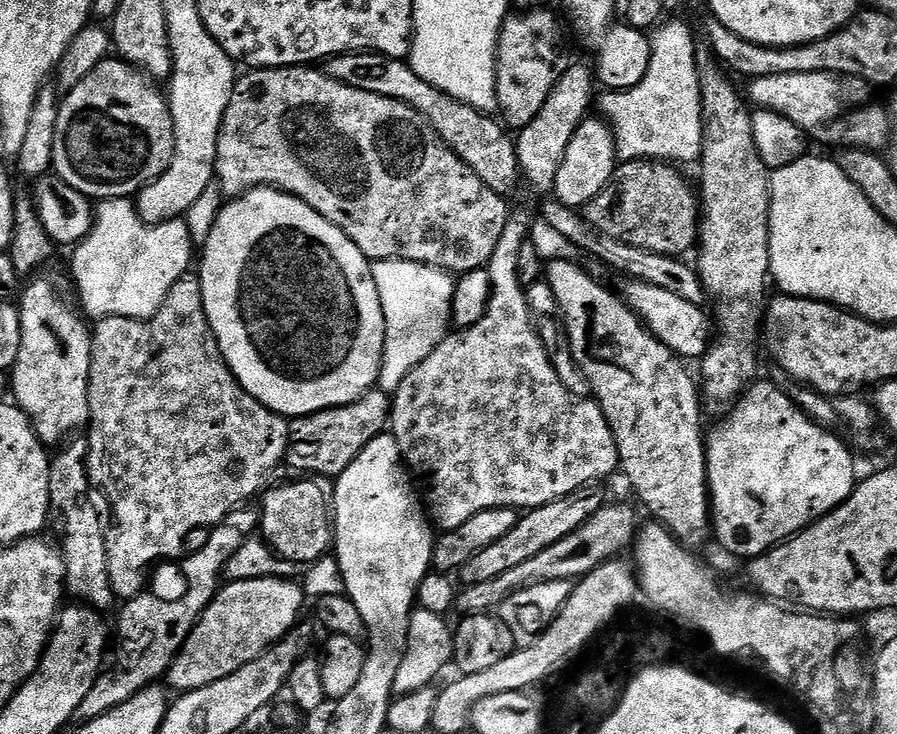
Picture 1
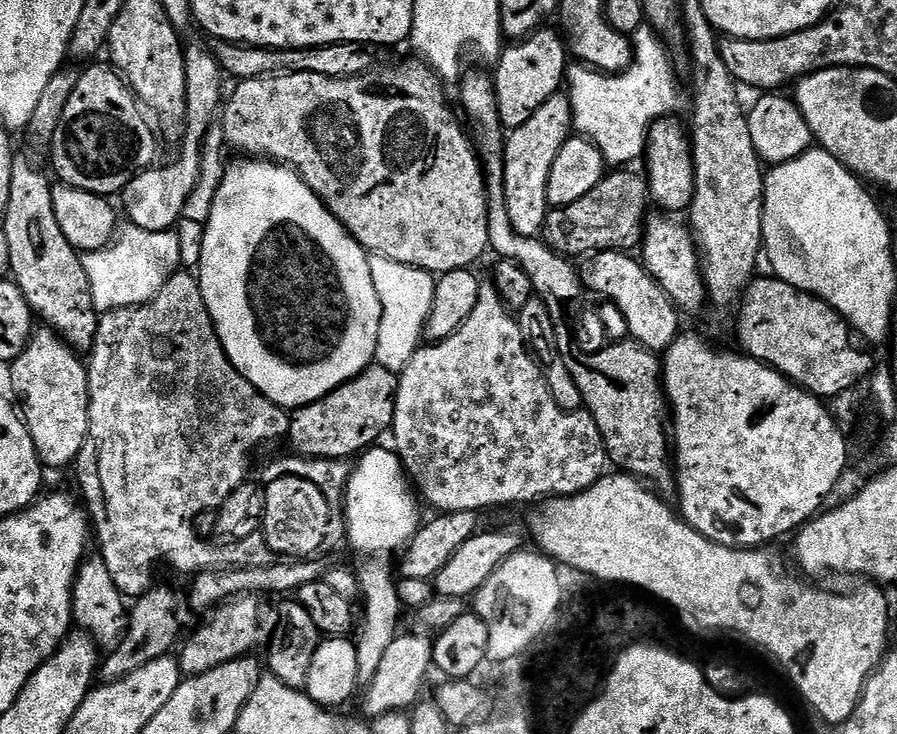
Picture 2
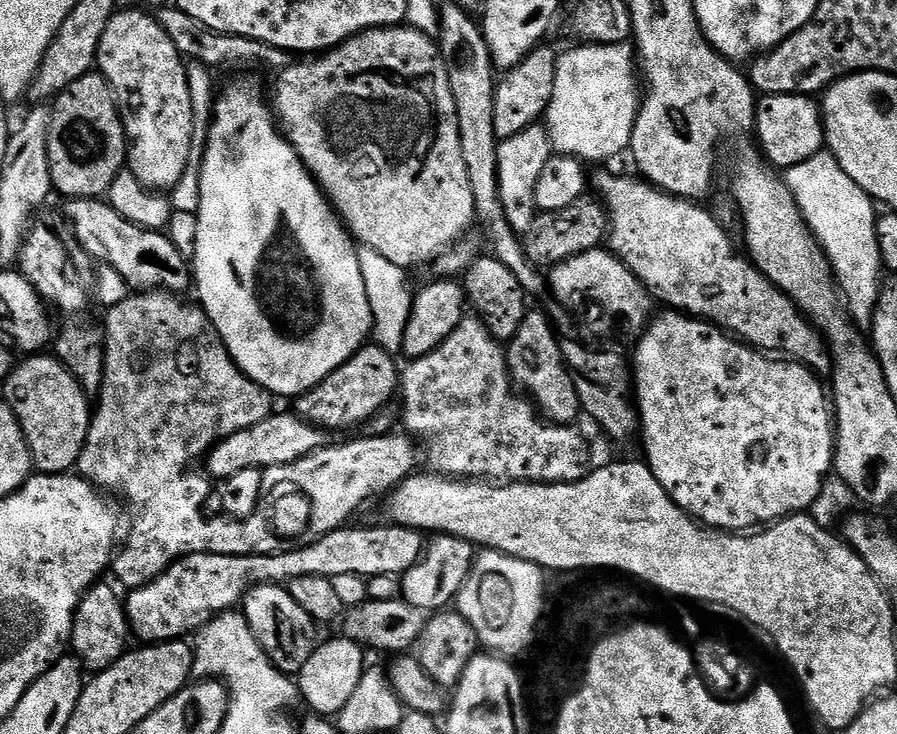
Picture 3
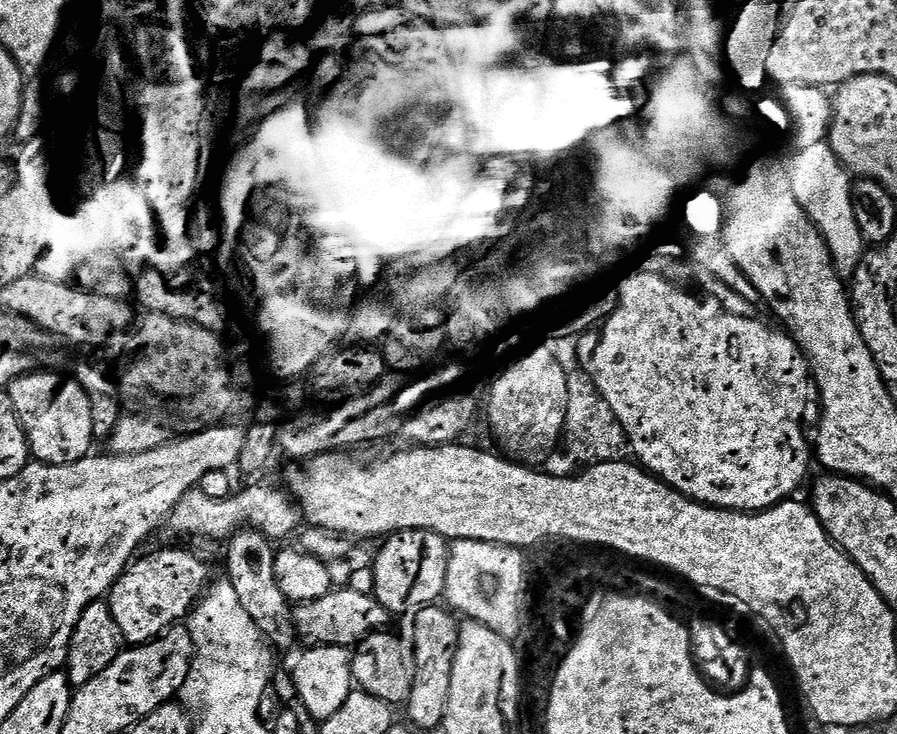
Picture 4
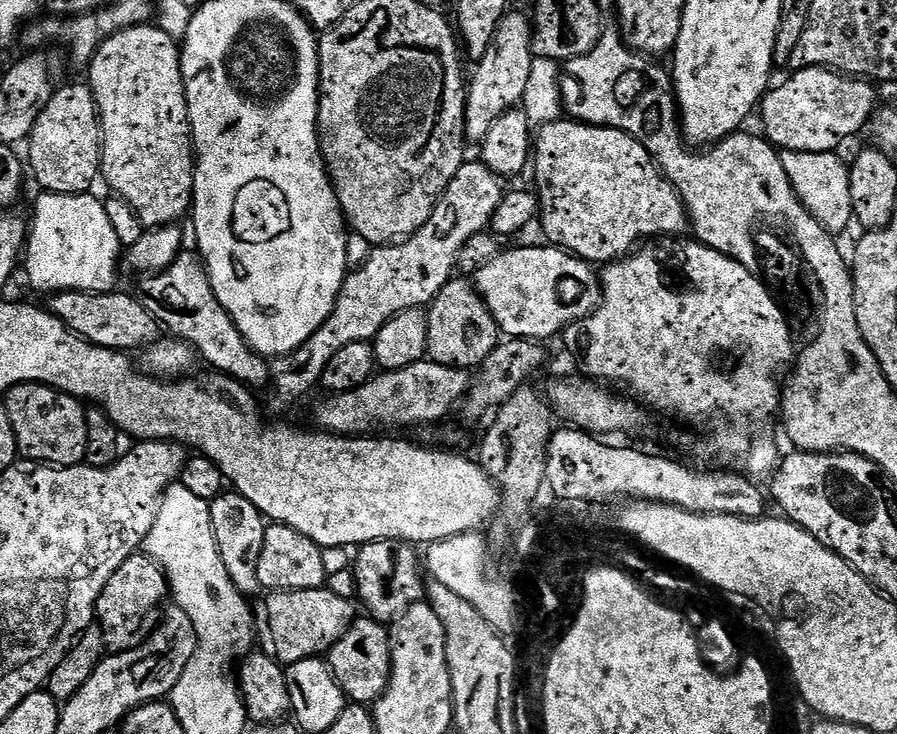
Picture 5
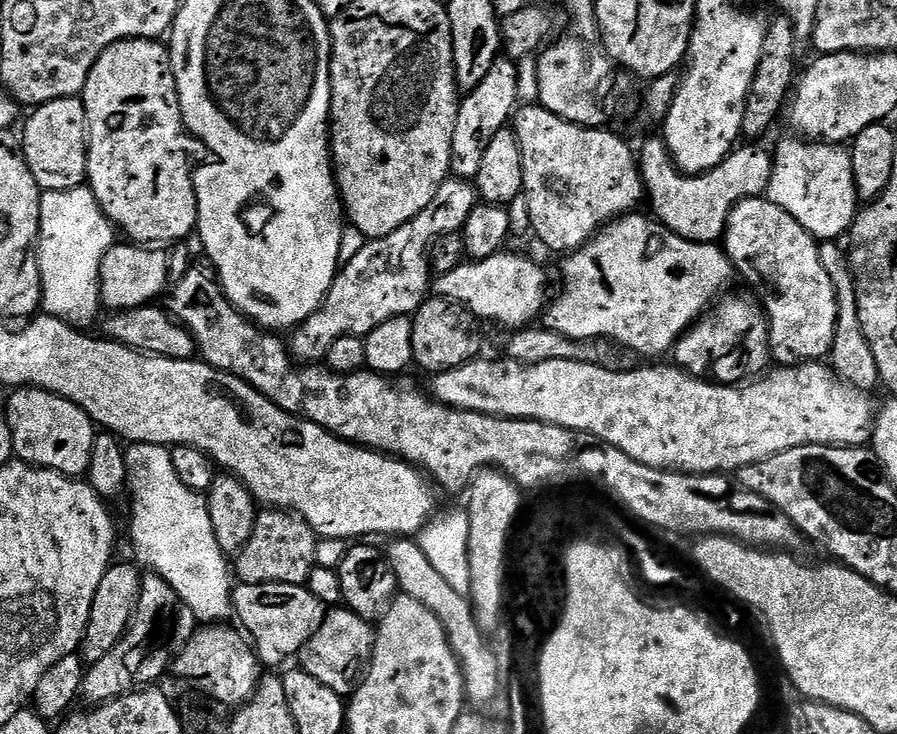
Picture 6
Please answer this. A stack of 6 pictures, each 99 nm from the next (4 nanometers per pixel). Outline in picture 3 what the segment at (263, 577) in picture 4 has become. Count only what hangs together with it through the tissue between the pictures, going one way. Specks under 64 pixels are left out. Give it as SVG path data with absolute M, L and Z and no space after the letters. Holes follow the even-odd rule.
M258 584L255 588L249 588L242 601L242 611L254 638L258 638L262 650L267 654L268 661L285 676L295 677L299 674L318 647L318 621L306 614L298 602L294 602L283 584Z

